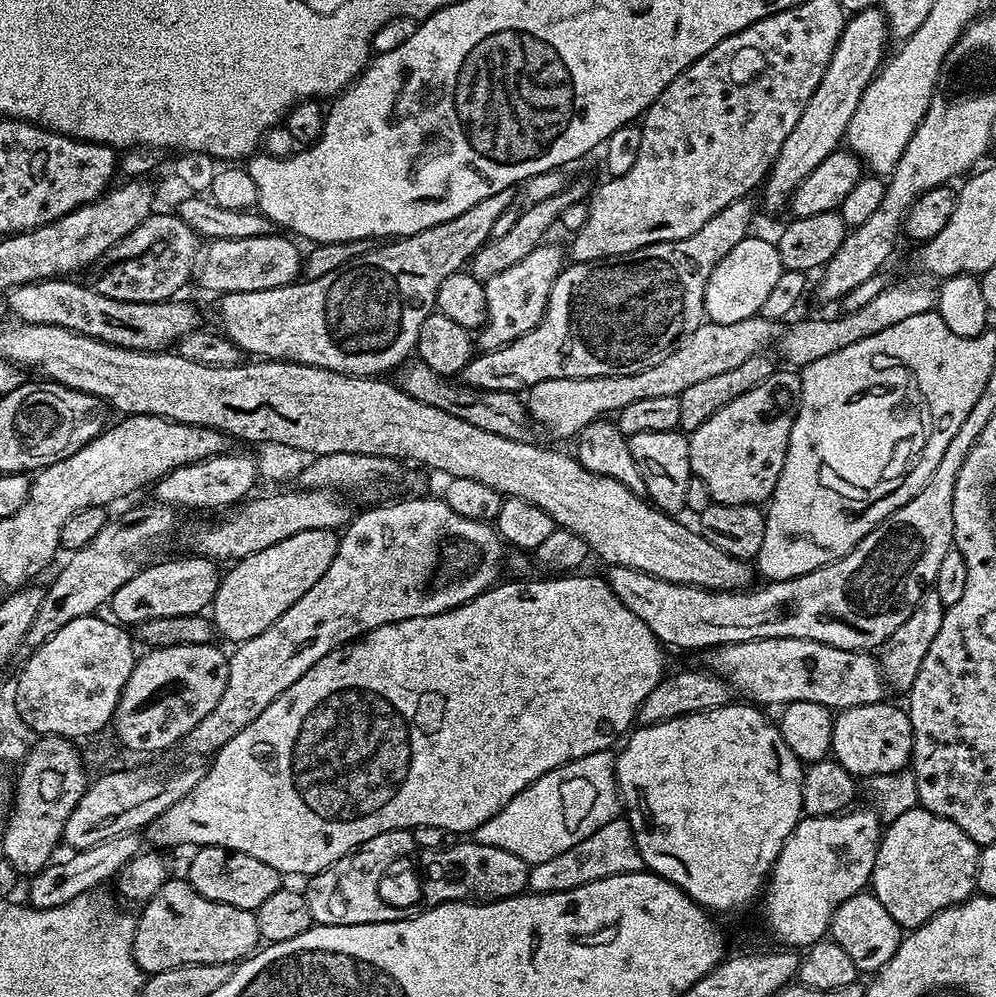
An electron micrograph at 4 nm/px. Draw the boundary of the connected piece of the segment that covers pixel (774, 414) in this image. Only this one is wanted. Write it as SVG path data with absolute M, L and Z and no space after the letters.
M778 370L766 382L762 382L762 386L754 386L754 390L734 398L734 402L722 406L718 414L702 422L702 426L695 428L688 436L692 474L710 486L710 494L715 503L760 506L771 501L772 492L782 474L796 410L800 407L800 378L795 371L788 371Z

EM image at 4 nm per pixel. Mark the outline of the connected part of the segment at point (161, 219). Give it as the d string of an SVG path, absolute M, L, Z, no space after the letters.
M153 214L148 217L148 219L143 220L141 224L138 225L130 234L126 234L126 238L122 238L118 243L113 246L105 254L105 256L100 257L98 261L98 267L95 269L96 272L96 281L91 281L91 287L94 291L97 291L98 294L105 295L106 298L120 299L122 302L130 303L162 303L164 301L169 301L173 299L178 293L187 286L188 283L193 283L194 277L197 275L198 269L202 263L202 237L200 234L196 233L194 229L186 224L180 216L177 214L171 214L171 216L159 216L159 214Z

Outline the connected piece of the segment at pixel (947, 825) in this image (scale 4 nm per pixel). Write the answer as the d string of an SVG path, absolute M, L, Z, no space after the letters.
M917 806L906 810L906 814L898 814L898 818L894 818L883 829L880 848L876 851L870 891L878 898L878 902L882 902L882 906L886 906L890 918L894 918L901 929L911 930L932 919L943 908L958 904L977 891L976 867L979 857L980 848L957 824Z

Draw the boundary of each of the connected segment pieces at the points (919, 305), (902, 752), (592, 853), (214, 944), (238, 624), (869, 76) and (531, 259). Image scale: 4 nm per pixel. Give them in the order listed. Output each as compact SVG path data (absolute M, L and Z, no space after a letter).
M908 280L894 286L890 286L880 291L877 296L872 297L860 309L848 313L840 318L820 318L818 320L802 320L799 324L786 330L783 321L768 320L762 315L751 316L743 319L742 322L734 323L714 323L706 320L700 324L698 330L689 336L683 344L680 344L666 359L656 366L648 367L644 371L639 371L634 375L614 375L595 376L588 379L546 379L544 382L536 383L534 387L527 389L525 397L525 407L529 417L546 428L552 435L558 438L574 438L579 432L589 425L590 422L602 417L619 413L620 410L639 399L679 396L687 387L694 386L697 382L702 382L705 378L712 378L717 374L728 373L734 370L739 364L746 362L748 358L759 355L771 340L782 339L782 348L785 358L793 367L803 368L818 358L824 358L827 354L837 353L838 350L845 349L846 346L853 345L854 342L868 338L871 334L881 333L889 326L894 326L897 322L902 322L905 318L912 318L916 314L933 311L937 305L937 289L922 282Z
M881 702L842 708L835 713L831 755L850 775L857 778L890 776L903 771L912 758L912 727L907 711L896 704Z
M617 818L594 830L594 834L588 838L582 838L582 842L576 846L570 846L570 850L541 864L531 865L528 870L528 888L533 892L561 892L614 874L639 872L643 868L644 859L636 849L636 836L632 833L631 824L627 819Z
M170 878L143 905L136 920L132 954L145 974L183 964L231 964L253 955L261 943L256 913L202 898L187 879Z
M330 528L302 530L302 534L294 534L294 538L282 538L282 542L266 546L266 550L258 550L258 554L235 561L229 567L232 569L221 575L220 586L212 600L210 619L215 631L228 640L241 642L278 622L278 618L282 618L282 614L286 614L286 610L330 568L339 542L340 536Z
M879 7L849 15L844 25L842 38L818 84L818 90L806 102L806 110L802 110L802 118L798 118L798 126L790 130L790 138L782 142L782 150L776 155L776 161L762 185L764 204L772 212L780 212L789 207L792 193L830 153L841 147L848 131L850 118L854 118L854 110L858 110L858 102L862 94L870 86L870 82L885 63L884 43L889 43L888 19Z
M543 242L539 244L536 249L531 250L530 254L526 255L526 258L522 258L520 262L514 263L508 270L504 270L500 274L494 275L494 277L489 280L483 281L486 306L488 307L488 320L485 322L483 328L479 329L479 347L486 352L492 352L496 348L505 348L510 342L522 338L522 334L534 330L534 326L538 326L538 322L544 317L544 311L548 305L548 299L550 298L550 290L565 267L565 249L563 252L558 245Z

